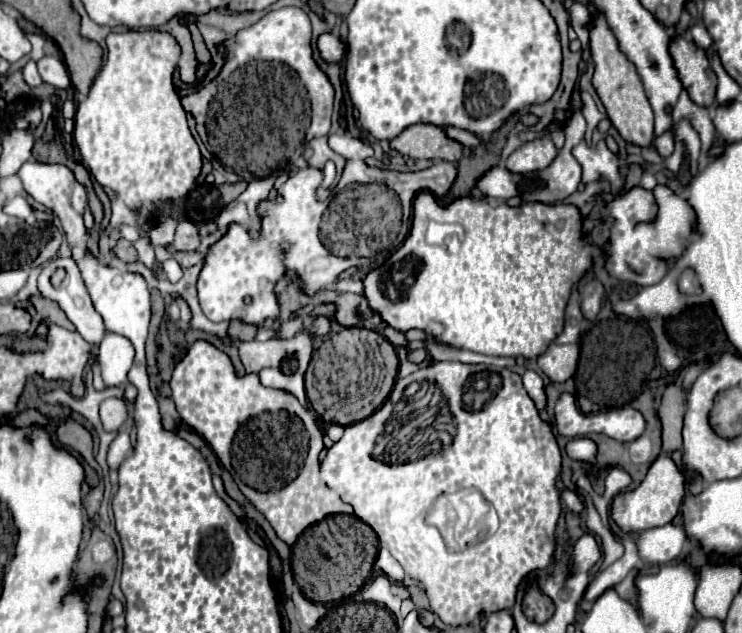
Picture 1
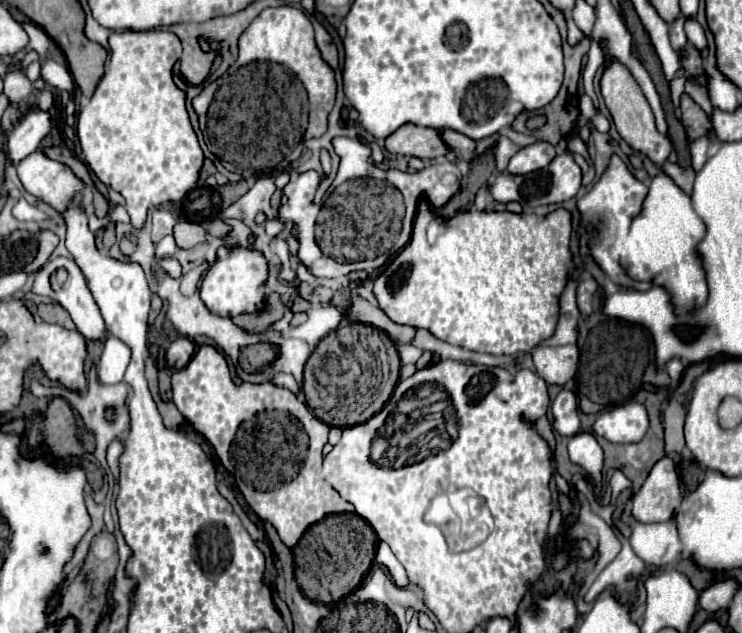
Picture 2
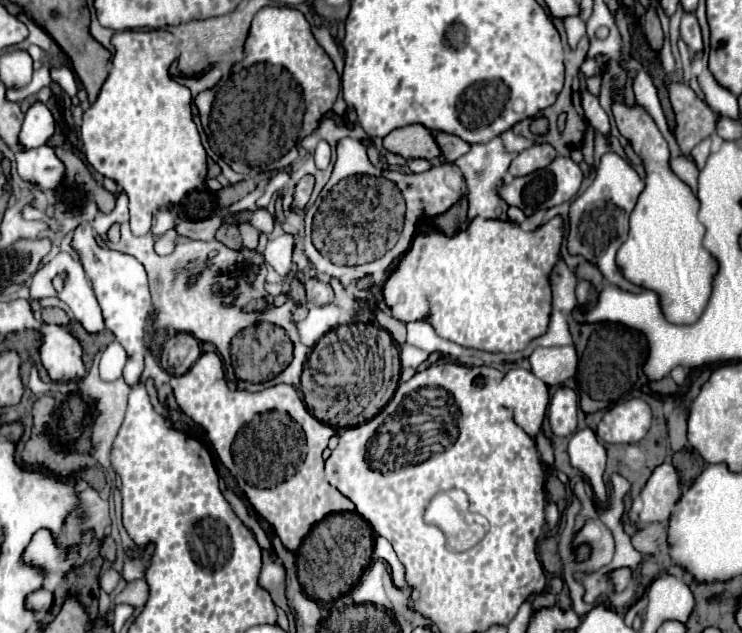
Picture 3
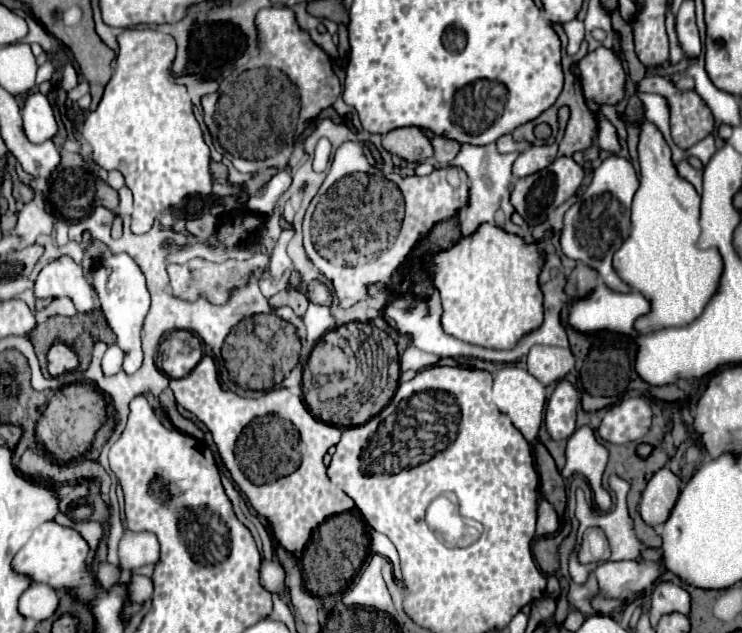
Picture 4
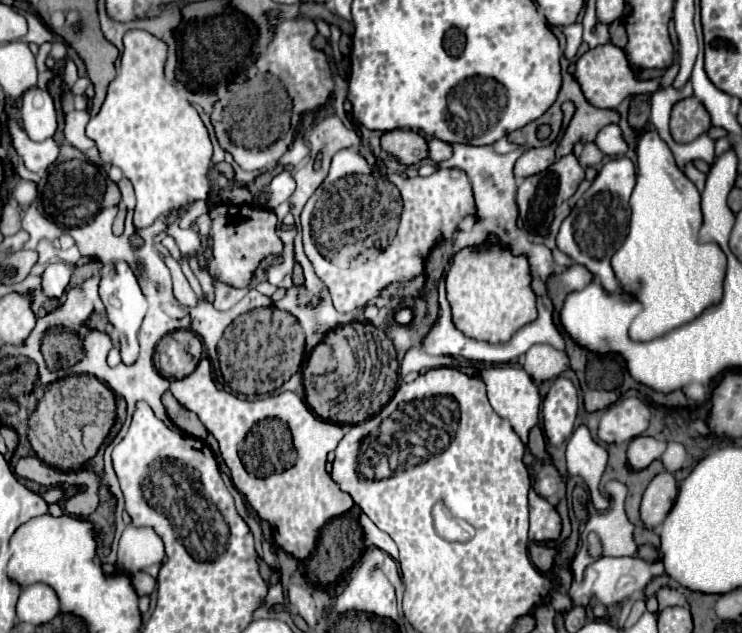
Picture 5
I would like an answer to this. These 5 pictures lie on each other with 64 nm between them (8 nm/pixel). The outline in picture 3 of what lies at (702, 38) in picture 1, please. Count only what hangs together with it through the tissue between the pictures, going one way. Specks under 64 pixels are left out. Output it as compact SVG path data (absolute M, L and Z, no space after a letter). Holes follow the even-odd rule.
M684 14L682 22L680 22L680 36L682 40L688 44L688 48L692 52L700 52L704 42L702 42L702 32L700 32L700 24L696 20L694 14Z

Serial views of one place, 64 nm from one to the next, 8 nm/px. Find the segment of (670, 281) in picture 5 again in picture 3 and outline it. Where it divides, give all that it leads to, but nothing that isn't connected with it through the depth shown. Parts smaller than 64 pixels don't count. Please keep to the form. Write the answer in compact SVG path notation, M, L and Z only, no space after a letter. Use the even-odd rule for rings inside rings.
M612 102L612 114L620 134L644 160L646 188L630 216L630 234L618 250L616 264L630 282L654 290L660 296L664 314L668 320L672 320L672 324L694 324L708 304L712 276L716 274L716 260L712 260L710 252L702 248L704 226L696 216L696 196L690 188L686 188L684 182L676 178L668 166L668 142L658 132L654 120L648 116L638 120L630 136L630 108L640 108L640 104L628 106L626 102Z

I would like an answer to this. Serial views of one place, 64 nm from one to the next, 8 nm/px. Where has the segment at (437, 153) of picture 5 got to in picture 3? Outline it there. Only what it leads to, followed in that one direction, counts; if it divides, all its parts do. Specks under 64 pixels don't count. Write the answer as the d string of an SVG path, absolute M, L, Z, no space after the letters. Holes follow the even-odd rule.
M440 132L436 134L436 142L440 144L440 150L442 150L442 156L446 162L454 162L456 158L464 156L468 150L470 150L470 144L454 134L448 134L448 132Z

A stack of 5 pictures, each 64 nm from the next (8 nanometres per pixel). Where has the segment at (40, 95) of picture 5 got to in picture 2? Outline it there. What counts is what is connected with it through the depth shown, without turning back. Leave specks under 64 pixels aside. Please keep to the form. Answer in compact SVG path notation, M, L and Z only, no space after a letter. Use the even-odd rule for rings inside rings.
M32 110L24 116L20 126L6 134L6 162L18 164L38 150L42 138L50 132L50 116L42 110Z

